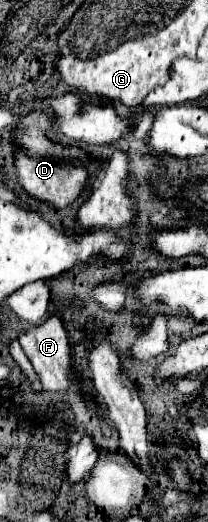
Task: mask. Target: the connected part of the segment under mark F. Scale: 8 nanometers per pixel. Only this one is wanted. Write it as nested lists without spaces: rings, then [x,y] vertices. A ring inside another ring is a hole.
[[[57,314],[49,316],[41,326],[31,326],[27,332],[19,334],[19,344],[21,344],[23,352],[27,354],[27,358],[31,360],[35,372],[39,374],[41,384],[43,384],[45,390],[49,390],[49,392],[67,392],[69,388],[73,388],[75,394],[79,394],[81,402],[85,404],[87,412],[93,418],[99,418],[101,416],[103,404],[99,400],[99,394],[95,392],[91,380],[81,378],[75,372],[75,368],[73,368],[73,354],[71,354],[71,342],[69,342],[67,330],[63,326],[63,320]]]

